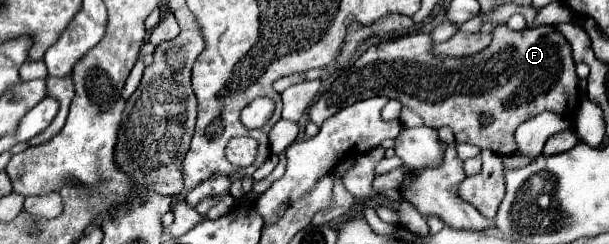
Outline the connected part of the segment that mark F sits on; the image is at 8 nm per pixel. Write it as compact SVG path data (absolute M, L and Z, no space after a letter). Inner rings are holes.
M498 26L492 44L466 62L446 62L442 56L434 56L432 48L430 34L412 34L370 46L310 108L310 122L322 126L326 118L358 100L386 96L410 106L430 128L450 126L458 144L466 142L508 156L516 152L514 130L522 122L546 110L568 116L578 106L572 48L554 26L524 28L520 32ZM524 84L526 96L518 96Z

